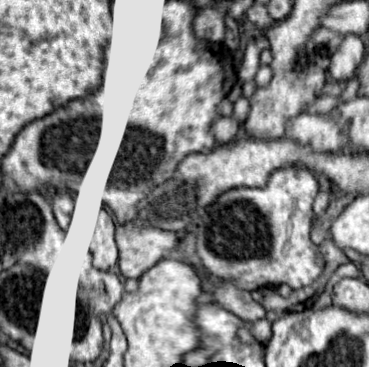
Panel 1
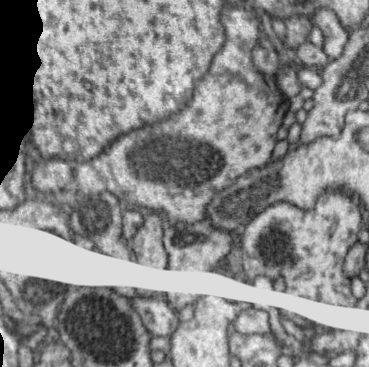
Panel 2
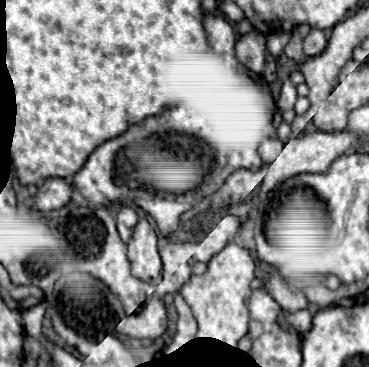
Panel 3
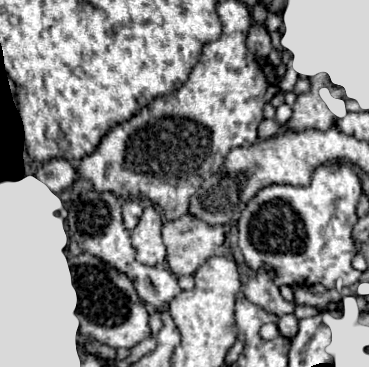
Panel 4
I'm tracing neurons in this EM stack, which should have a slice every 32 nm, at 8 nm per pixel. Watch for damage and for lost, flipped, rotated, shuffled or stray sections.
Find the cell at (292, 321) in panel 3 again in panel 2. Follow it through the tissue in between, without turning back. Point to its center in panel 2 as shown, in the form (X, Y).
(286, 366)

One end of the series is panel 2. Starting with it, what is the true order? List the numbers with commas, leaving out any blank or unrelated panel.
2, 4, 1, 3

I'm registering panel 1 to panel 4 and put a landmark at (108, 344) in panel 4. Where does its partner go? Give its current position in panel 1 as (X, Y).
(78, 359)

